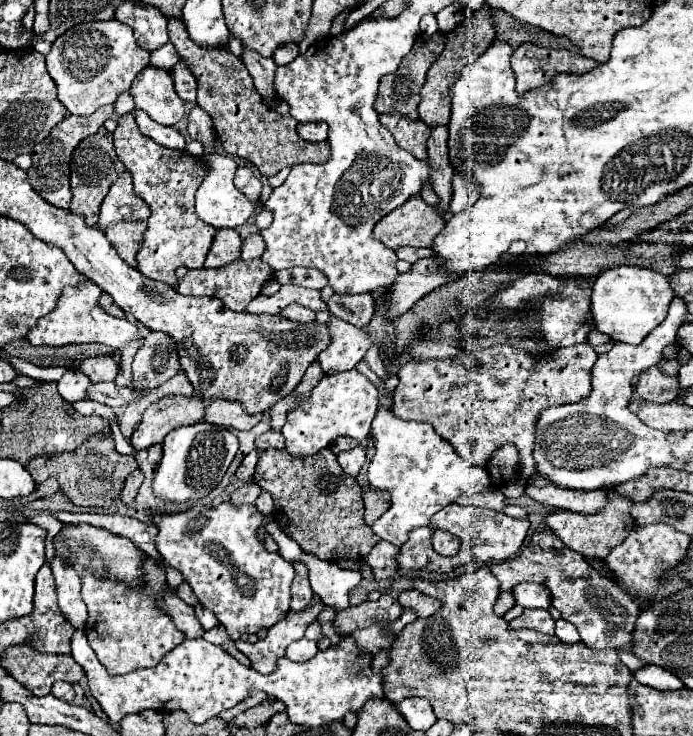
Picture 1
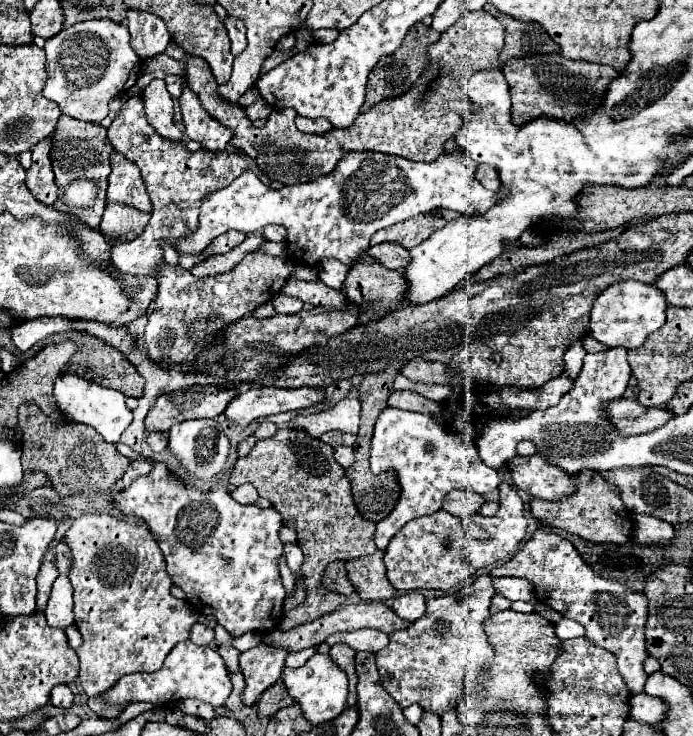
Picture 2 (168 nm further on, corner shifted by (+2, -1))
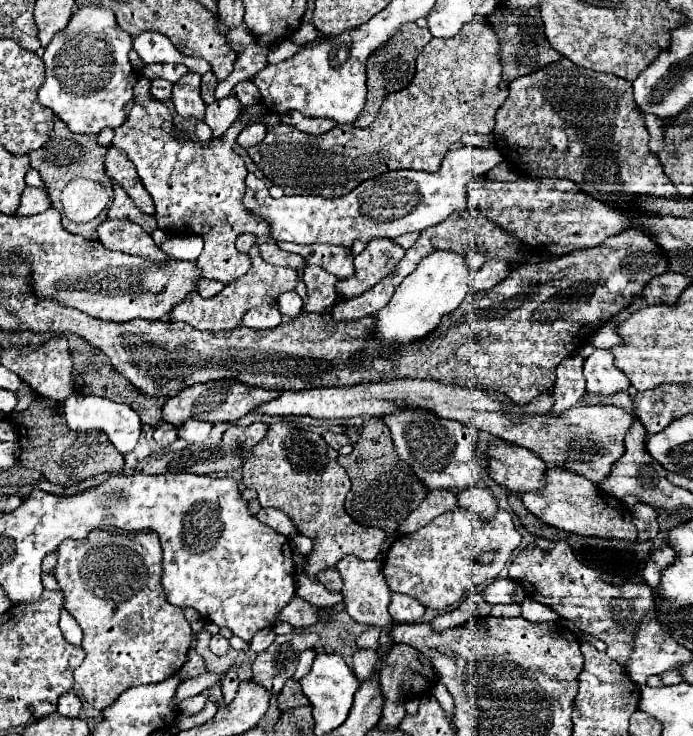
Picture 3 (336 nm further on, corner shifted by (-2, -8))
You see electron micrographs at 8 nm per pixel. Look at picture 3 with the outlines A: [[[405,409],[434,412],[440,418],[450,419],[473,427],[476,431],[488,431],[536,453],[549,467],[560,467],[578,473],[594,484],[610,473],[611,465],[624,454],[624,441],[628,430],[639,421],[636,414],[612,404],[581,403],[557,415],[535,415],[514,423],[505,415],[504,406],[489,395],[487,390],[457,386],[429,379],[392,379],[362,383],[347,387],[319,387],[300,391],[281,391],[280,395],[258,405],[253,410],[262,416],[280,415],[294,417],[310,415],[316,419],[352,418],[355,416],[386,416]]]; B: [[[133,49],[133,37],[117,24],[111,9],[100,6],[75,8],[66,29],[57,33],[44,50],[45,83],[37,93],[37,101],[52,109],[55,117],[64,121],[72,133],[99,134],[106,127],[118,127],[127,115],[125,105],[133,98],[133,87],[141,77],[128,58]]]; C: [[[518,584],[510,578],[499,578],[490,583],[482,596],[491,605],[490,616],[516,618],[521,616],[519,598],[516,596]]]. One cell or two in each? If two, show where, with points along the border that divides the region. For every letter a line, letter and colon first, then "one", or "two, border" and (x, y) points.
A: one
B: one
C: two, border (518, 602), (504, 603), (491, 605)

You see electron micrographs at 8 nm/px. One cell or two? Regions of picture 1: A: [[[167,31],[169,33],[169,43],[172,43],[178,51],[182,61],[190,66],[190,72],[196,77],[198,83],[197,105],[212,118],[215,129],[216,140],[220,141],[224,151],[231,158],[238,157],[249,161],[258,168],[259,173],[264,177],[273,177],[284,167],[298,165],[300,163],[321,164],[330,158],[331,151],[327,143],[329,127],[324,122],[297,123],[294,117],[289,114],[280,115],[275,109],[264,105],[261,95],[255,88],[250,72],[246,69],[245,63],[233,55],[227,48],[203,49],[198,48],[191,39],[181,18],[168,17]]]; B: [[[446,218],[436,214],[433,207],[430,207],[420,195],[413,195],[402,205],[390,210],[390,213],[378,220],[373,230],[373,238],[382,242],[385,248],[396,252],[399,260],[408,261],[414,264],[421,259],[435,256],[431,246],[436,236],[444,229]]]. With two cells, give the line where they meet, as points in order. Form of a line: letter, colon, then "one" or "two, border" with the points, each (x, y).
A: two, border (297, 123), (295, 130), (304, 140), (318, 143), (326, 141)
B: two, border (430, 248), (405, 245), (399, 247), (396, 251)

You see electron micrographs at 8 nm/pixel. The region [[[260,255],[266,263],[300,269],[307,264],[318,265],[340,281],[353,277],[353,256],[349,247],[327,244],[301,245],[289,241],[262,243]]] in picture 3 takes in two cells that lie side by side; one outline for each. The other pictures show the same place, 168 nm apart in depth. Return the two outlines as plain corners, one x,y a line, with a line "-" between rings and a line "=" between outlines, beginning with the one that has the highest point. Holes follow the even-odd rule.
279,241
276,245
289,253
301,255
306,264
318,265
340,281
348,280
355,272
349,247
327,244
301,245
289,241
=
262,243
259,250
262,259
271,265
286,266
291,267
291,269
300,269
307,265
304,257
280,249
276,243

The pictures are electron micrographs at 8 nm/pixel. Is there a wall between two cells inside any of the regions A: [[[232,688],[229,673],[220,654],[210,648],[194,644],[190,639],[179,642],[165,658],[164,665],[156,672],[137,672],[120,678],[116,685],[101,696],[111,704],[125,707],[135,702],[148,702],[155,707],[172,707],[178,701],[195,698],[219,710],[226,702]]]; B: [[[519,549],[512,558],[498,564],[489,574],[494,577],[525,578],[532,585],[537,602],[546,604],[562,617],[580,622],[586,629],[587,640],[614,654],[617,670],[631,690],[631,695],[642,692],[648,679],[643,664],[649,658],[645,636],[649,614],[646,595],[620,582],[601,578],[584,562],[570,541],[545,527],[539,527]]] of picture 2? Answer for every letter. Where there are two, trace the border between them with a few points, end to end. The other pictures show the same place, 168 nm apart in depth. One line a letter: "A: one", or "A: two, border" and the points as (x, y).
A: one
B: one

